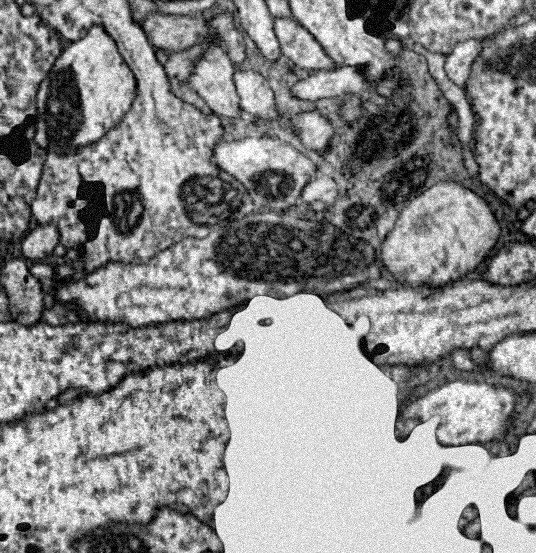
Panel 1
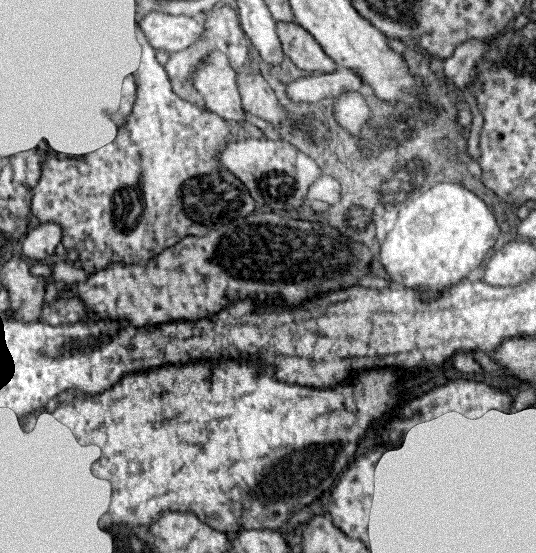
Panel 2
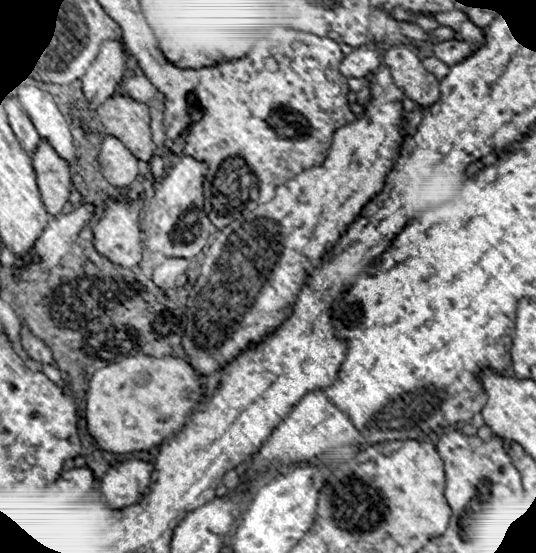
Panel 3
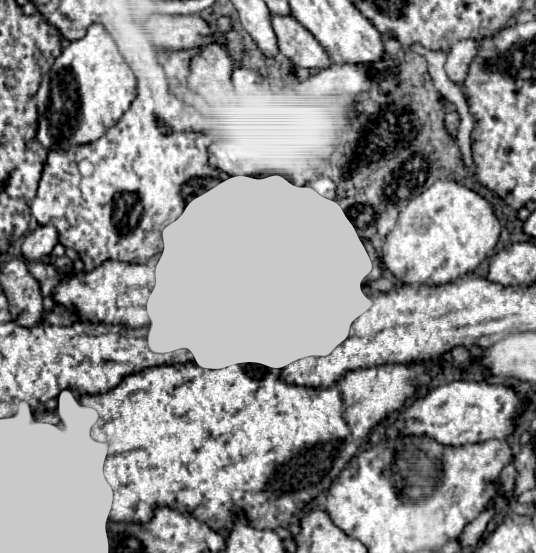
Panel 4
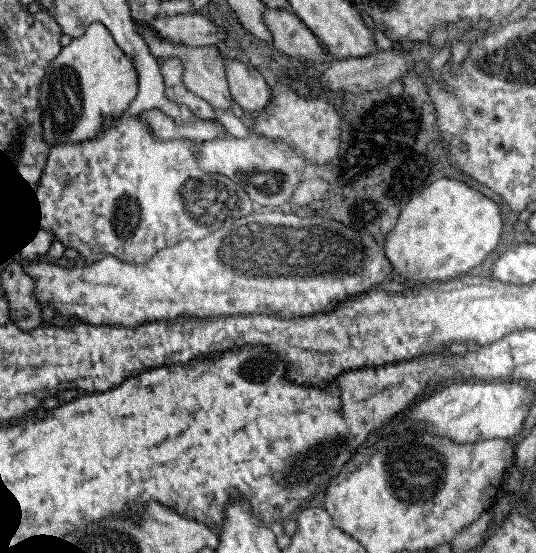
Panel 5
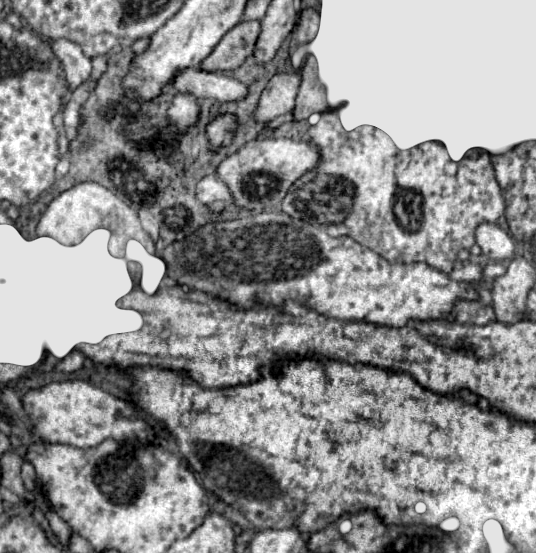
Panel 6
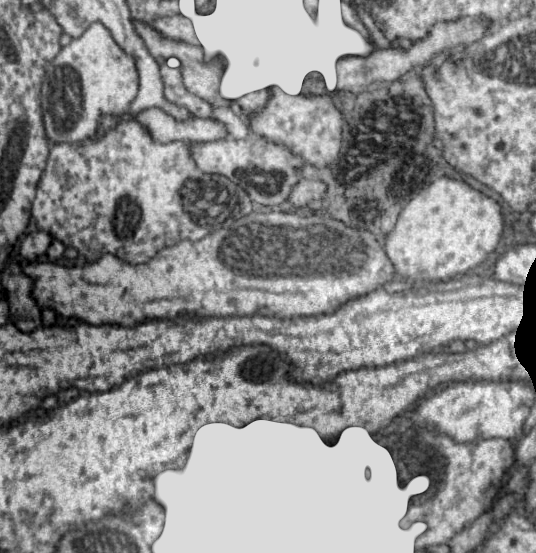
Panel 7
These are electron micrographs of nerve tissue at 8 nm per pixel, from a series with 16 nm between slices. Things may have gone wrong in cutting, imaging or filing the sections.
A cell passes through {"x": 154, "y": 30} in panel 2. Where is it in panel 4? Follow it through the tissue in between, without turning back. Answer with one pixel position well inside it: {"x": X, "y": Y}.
{"x": 174, "y": 33}

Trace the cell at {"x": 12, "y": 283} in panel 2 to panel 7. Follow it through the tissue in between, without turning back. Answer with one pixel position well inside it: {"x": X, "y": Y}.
{"x": 25, "y": 313}

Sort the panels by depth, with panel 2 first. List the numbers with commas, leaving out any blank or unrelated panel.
2, 6, 1, 4, 3, 5, 7

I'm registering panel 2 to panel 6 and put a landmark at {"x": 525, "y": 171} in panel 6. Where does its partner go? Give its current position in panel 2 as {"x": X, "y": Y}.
{"x": 10, "y": 171}

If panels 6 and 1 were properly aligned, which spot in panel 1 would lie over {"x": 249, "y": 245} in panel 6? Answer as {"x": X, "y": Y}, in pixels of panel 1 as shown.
{"x": 286, "y": 245}

